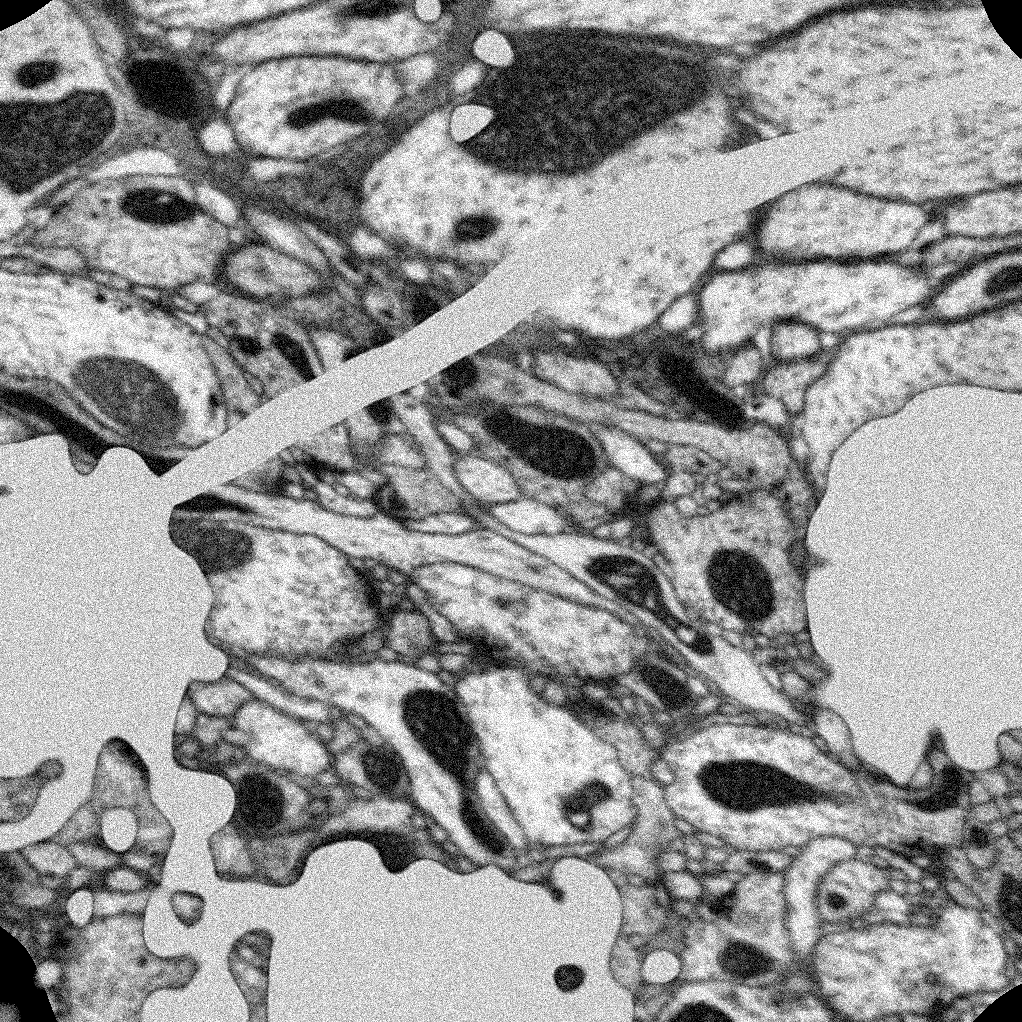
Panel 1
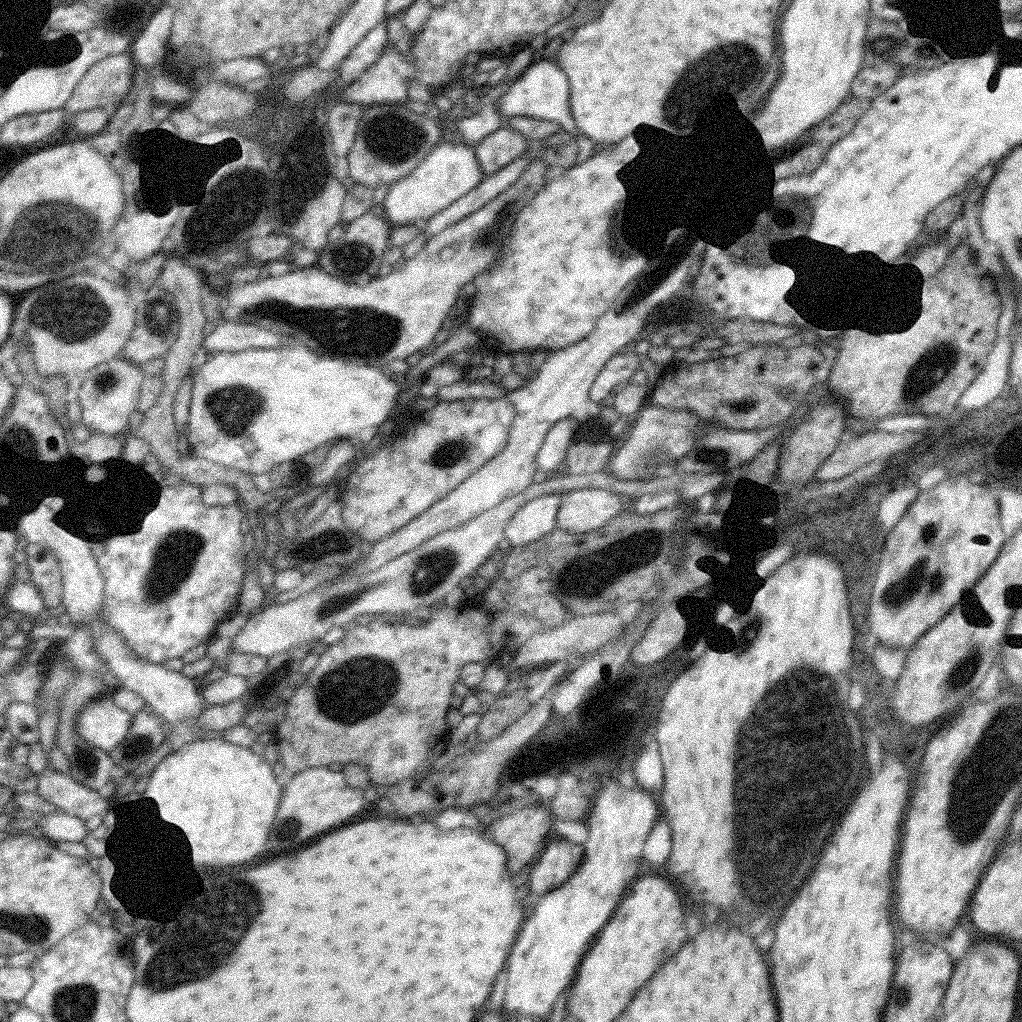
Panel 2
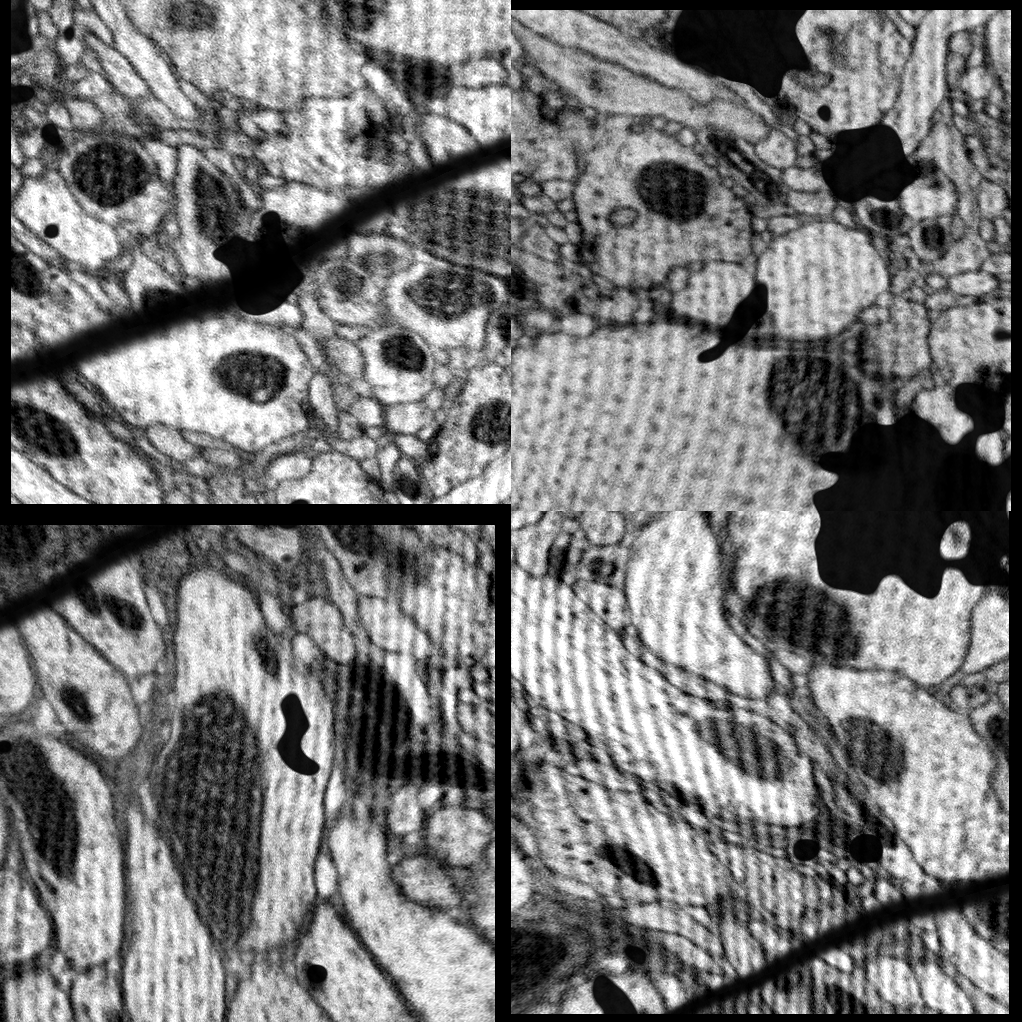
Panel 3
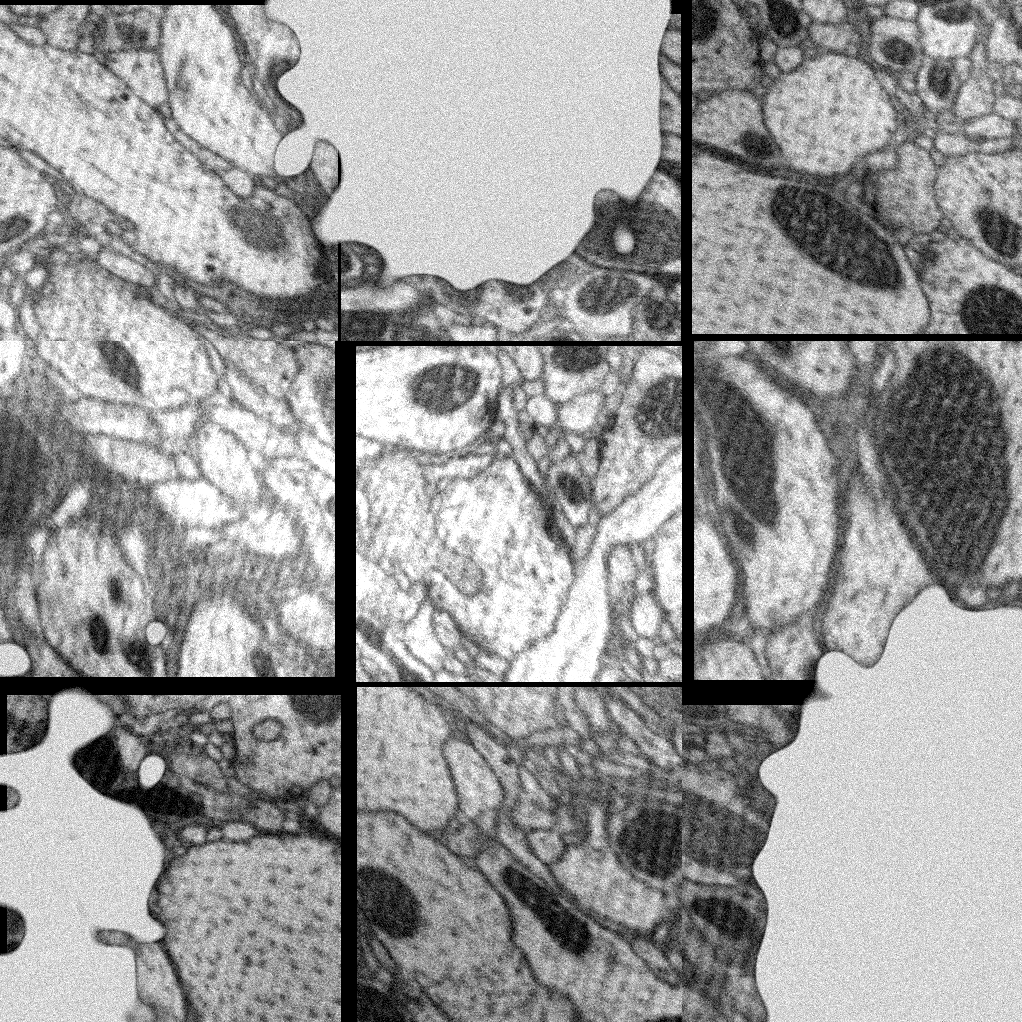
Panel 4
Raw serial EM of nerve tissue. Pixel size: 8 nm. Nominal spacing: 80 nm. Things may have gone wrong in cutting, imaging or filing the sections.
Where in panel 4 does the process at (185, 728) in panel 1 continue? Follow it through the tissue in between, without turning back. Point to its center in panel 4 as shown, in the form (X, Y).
(476, 784)

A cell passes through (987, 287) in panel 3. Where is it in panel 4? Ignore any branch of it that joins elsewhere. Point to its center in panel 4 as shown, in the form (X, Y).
(993, 127)

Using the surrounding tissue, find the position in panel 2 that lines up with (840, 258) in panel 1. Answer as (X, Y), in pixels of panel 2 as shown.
(597, 933)

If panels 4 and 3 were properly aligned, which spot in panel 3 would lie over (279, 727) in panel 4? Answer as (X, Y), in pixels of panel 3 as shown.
(633, 217)

